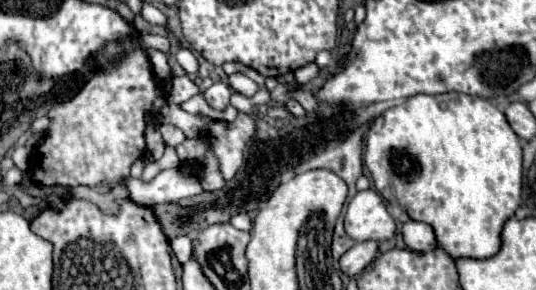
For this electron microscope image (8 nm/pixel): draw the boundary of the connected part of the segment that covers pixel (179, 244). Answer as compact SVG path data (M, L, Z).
M179 236L171 242L173 254L177 256L179 264L185 264L191 258L191 238L189 236Z

